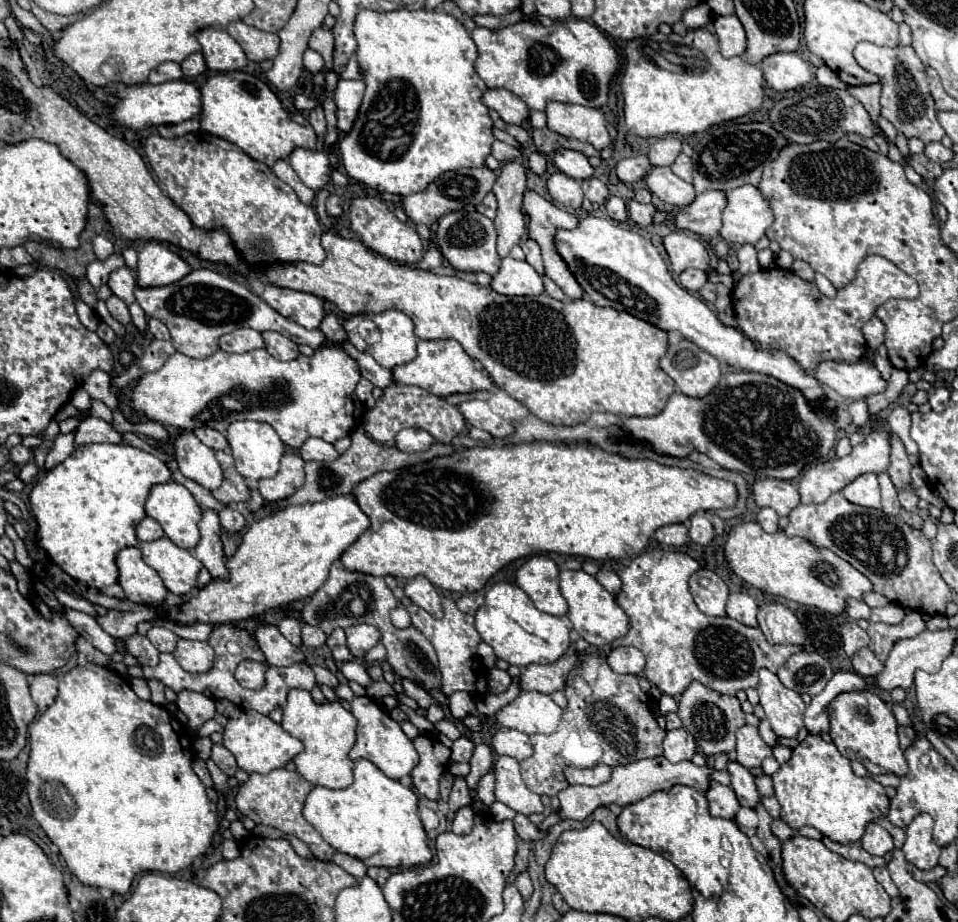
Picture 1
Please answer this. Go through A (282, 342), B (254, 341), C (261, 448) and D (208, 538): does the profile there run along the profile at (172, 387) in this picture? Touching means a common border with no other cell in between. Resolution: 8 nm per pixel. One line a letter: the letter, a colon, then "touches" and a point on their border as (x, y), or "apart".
A: touches (279, 359)
B: touches (242, 352)
C: touches (261, 421)
D: apart

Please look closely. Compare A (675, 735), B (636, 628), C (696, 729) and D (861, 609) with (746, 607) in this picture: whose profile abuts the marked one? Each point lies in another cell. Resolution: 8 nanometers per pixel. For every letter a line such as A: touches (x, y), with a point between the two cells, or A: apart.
A: apart
B: touches (741, 622)
C: apart
D: apart

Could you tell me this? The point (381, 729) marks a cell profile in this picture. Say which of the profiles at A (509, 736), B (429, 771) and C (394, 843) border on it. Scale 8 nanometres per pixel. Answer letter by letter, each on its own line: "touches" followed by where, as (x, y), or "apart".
A: apart
B: touches (417, 754)
C: touches (375, 766)

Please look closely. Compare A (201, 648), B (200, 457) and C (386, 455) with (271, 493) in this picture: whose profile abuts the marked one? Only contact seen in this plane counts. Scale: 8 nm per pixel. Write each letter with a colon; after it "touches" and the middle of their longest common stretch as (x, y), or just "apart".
A: apart
B: apart
C: touches (299, 487)

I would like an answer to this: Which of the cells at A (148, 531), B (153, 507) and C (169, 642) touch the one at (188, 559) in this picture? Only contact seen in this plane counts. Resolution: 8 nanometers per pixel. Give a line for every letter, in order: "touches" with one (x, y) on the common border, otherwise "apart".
A: touches (152, 540)
B: touches (177, 544)
C: apart

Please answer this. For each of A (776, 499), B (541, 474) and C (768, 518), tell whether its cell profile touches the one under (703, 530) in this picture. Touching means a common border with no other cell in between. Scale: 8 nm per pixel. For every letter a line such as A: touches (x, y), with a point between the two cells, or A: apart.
A: apart
B: touches (695, 513)
C: apart

